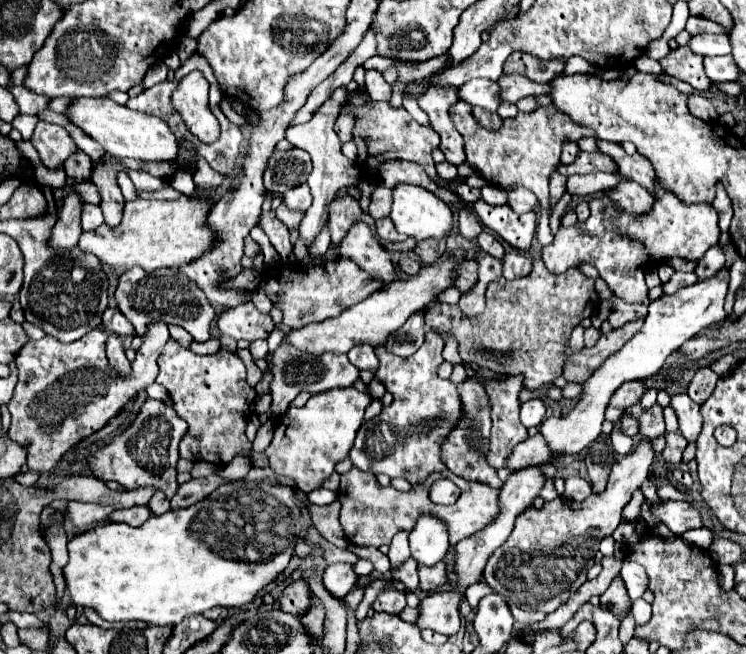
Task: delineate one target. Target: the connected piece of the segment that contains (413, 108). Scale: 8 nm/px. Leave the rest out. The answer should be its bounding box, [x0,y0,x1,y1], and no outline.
[402,95,430,127]

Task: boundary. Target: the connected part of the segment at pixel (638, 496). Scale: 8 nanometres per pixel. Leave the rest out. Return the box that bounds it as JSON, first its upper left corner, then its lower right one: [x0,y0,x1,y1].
[622,489,644,522]

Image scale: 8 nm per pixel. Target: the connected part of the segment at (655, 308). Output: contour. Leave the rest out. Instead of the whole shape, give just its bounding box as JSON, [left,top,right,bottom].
[540,278,728,456]

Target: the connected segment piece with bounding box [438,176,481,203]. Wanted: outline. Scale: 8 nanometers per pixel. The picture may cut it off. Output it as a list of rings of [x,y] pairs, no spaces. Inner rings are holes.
[[[438,176],[438,182],[444,184],[452,184],[458,191],[457,194],[466,203],[473,203],[481,198],[480,189],[472,188],[466,183],[458,184],[454,180],[444,180]]]

